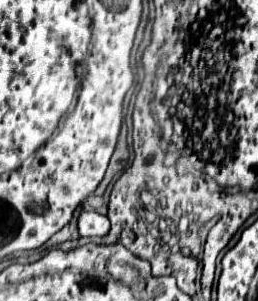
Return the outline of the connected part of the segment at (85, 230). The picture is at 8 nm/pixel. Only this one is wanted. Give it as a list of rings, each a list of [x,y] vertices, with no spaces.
[[[82,212],[78,218],[78,230],[82,238],[102,238],[110,230],[110,220],[96,212]]]

